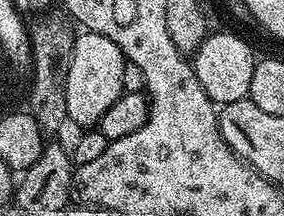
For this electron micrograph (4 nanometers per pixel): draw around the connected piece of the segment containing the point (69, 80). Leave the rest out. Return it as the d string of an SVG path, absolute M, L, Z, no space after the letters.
M83 32L74 39L72 44L71 61L66 63L65 73L61 83L64 86L65 108L67 117L79 128L94 127L117 104L117 100L125 92L123 89L123 77L125 76L125 64L121 48L109 40L109 36L101 36L90 32Z

